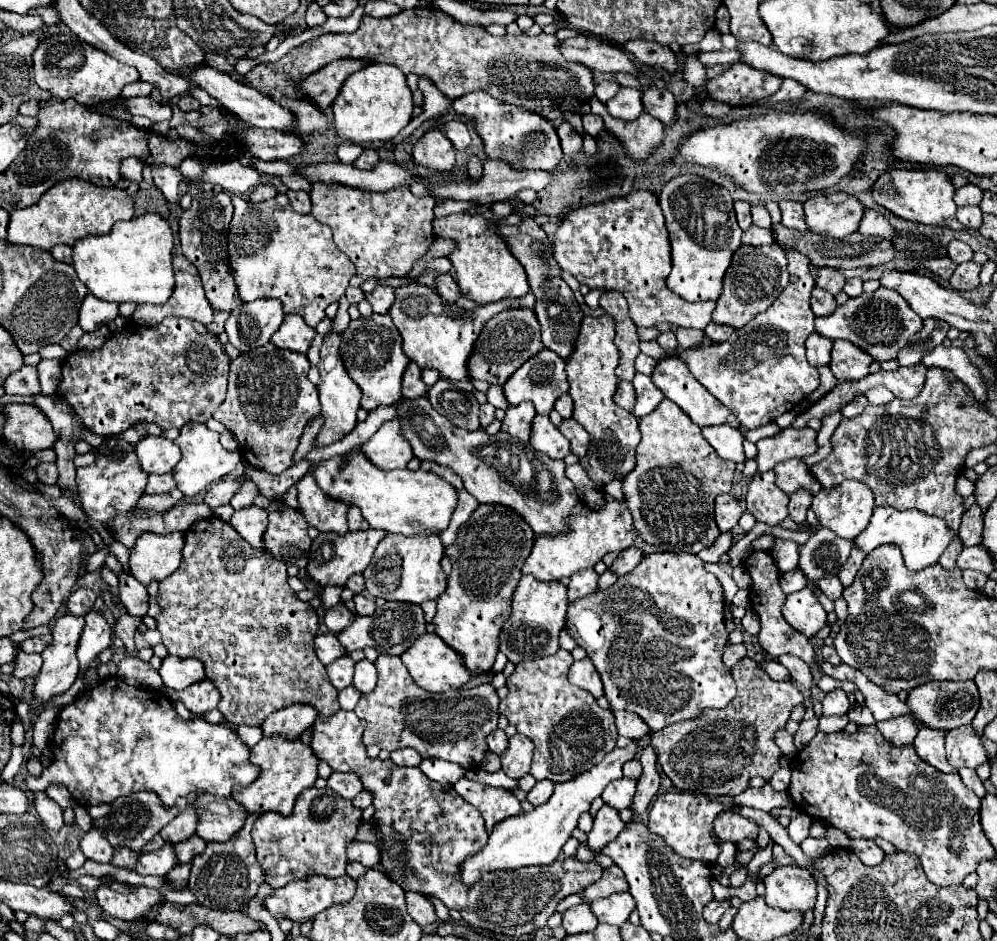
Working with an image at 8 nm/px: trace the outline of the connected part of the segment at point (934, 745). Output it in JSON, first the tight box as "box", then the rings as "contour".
{"box":[914,727,956,773],"contour":[[[920,727],[916,739],[914,739],[914,749],[918,753],[918,757],[922,761],[926,761],[928,765],[932,765],[934,769],[942,771],[942,773],[952,773],[956,771],[948,761],[946,761],[946,753],[944,753],[944,731],[936,731],[930,727]]]}

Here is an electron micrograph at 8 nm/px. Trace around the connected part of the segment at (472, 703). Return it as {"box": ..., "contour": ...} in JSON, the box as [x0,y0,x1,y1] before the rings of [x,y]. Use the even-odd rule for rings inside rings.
{"box":[354,655,498,769],"contour":[[[380,655],[376,659],[376,669],[378,669],[378,685],[372,693],[366,693],[360,697],[354,713],[366,721],[366,729],[364,729],[364,745],[378,745],[384,751],[396,751],[398,747],[414,747],[422,757],[436,757],[436,759],[444,759],[444,761],[452,761],[458,763],[464,769],[478,769],[488,745],[486,745],[486,733],[492,733],[496,729],[498,723],[498,695],[496,689],[486,683],[474,689],[458,689],[458,691],[450,691],[450,695],[446,693],[426,693],[422,689],[418,689],[414,685],[414,681],[410,681],[410,673],[406,671],[406,667],[402,665],[400,657],[392,657],[392,655]]]}

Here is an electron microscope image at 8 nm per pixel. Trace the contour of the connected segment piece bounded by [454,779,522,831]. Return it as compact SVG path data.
M460 779L454 789L464 801L480 811L486 821L486 831L490 831L496 823L522 813L520 801L508 789L496 789L468 779Z

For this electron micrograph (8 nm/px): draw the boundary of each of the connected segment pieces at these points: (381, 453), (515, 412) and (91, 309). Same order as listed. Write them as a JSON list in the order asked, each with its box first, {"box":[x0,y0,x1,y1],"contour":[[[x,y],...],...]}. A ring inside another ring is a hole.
[{"box":[360,419,414,471],"contour":[[[400,419],[386,421],[360,449],[376,467],[384,471],[406,469],[408,461],[414,457],[410,443],[402,435]]]},{"box":[502,403,536,443],"contour":[[[520,403],[516,407],[508,407],[506,417],[502,419],[502,431],[506,431],[508,435],[526,443],[530,439],[530,421],[534,419],[534,415],[536,415],[534,405],[530,405],[530,403]]]},{"box":[78,293,118,333],"contour":[[[90,293],[84,297],[82,307],[80,307],[80,315],[78,315],[78,325],[90,333],[96,331],[102,325],[108,325],[114,317],[118,315],[118,305],[110,305],[106,301],[98,301],[94,297],[90,297]]]}]

